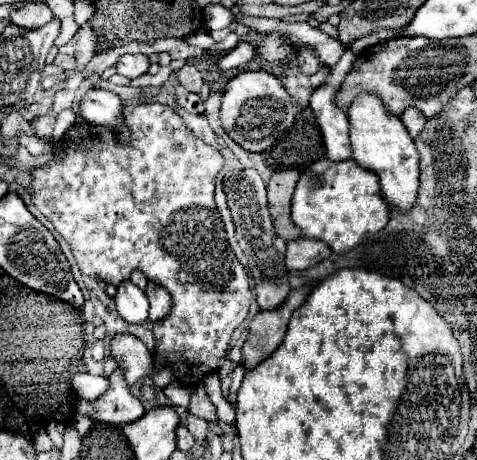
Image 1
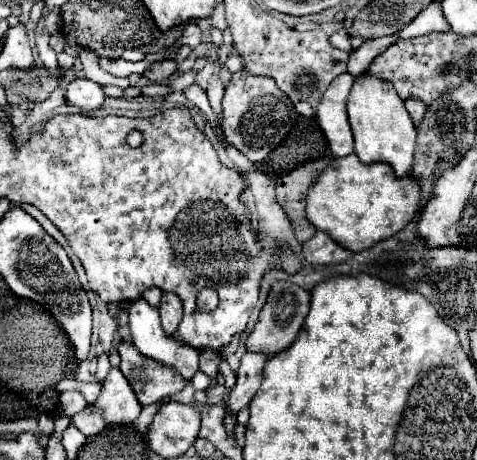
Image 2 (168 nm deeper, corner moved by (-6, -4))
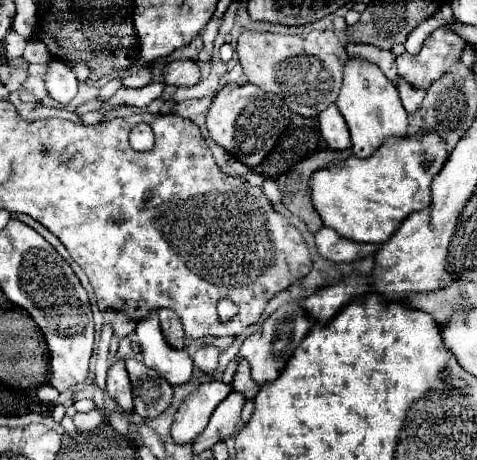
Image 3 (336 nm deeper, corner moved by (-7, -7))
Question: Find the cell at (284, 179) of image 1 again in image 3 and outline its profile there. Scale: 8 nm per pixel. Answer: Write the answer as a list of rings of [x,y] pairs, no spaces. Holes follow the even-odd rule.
[[[317,151],[311,157],[299,161],[293,169],[289,169],[287,173],[283,173],[277,179],[279,191],[283,195],[283,205],[297,215],[311,233],[317,233],[323,227],[323,221],[319,219],[317,211],[311,207],[311,175],[319,169],[325,169],[329,165],[329,161],[339,163],[343,161],[347,155],[351,155],[351,151]]]

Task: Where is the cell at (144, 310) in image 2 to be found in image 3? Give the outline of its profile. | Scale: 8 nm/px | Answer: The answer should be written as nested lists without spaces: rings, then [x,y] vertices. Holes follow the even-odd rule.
[[[155,313],[137,323],[135,335],[141,345],[143,363],[149,369],[157,371],[171,385],[183,385],[191,381],[191,375],[193,375],[191,357],[187,355],[187,351],[167,345]]]

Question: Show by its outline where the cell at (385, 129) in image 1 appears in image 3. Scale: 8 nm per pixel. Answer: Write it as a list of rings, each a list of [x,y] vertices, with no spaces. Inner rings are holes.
[[[349,59],[337,107],[347,121],[353,153],[359,159],[371,157],[389,137],[407,137],[409,117],[401,105],[399,91],[395,91],[395,85],[373,63],[363,63],[363,59]]]

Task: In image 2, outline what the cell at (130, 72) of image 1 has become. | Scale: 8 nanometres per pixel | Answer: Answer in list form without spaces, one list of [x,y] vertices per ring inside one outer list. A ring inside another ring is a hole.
[[[162,60],[162,62],[152,64],[152,68],[144,72],[144,76],[152,82],[162,82],[162,80],[170,78],[176,70],[178,70],[178,64],[174,60]]]

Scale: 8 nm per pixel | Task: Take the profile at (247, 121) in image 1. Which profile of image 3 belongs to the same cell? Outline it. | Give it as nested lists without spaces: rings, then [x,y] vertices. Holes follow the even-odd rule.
[[[227,83],[211,103],[207,113],[207,129],[213,141],[217,141],[223,149],[255,167],[275,147],[277,139],[287,129],[289,119],[291,111],[279,95],[267,93],[251,83]]]

